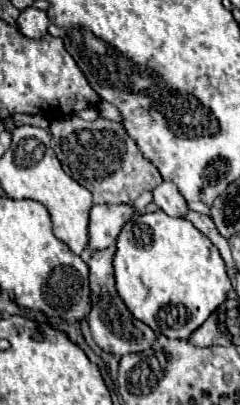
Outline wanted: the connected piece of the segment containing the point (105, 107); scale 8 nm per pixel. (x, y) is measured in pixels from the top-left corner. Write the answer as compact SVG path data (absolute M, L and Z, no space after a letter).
M100 102L98 106L96 106L96 110L98 110L98 114L102 116L102 118L106 118L106 120L122 120L120 118L120 112L112 106L112 104L108 104L108 102Z

